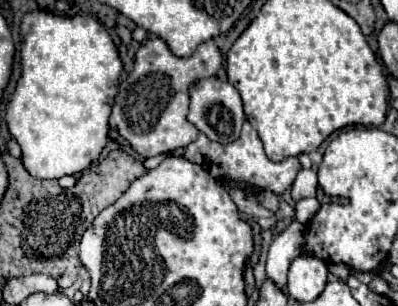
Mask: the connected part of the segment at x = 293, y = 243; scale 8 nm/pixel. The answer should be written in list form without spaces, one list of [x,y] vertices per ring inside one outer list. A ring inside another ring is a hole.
[[[293,220],[269,246],[269,256],[267,256],[267,276],[285,290],[287,282],[287,272],[291,262],[303,254],[305,246],[305,226],[297,220]]]

